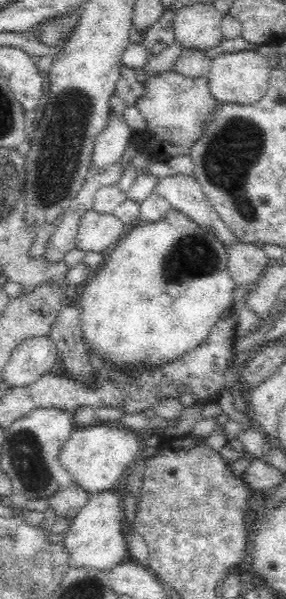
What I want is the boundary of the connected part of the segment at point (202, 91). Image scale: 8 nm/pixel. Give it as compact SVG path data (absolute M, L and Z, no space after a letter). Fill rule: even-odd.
M174 71L164 72L152 78L144 89L144 95L136 102L139 113L144 119L144 131L135 131L131 137L131 144L142 153L148 154L151 163L155 161L168 162L178 156L191 156L193 145L203 136L213 115L220 104L212 95L208 87L208 78L190 79Z

